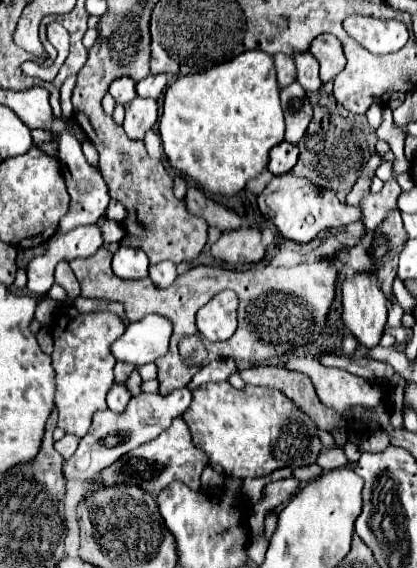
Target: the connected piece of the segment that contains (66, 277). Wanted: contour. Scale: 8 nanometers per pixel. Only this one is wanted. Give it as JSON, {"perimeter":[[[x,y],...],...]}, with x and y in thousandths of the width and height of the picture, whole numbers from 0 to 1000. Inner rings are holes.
{"perimeter":[[[146,460],[132,474],[132,498],[156,505],[161,512],[161,526],[156,526],[156,537],[175,537],[175,530],[189,523],[194,509],[189,509],[189,498],[170,477],[170,470],[161,467],[161,460]]]}

